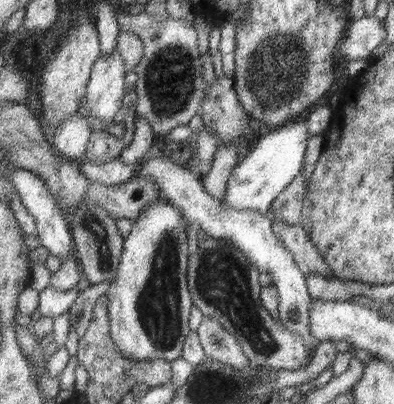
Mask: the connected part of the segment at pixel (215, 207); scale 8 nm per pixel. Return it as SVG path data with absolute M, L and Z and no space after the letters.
M168 156L156 157L140 162L136 175L145 176L155 182L162 197L178 206L187 222L196 222L207 234L214 238L228 239L235 247L244 251L249 261L260 272L266 272L272 283L279 291L279 318L290 331L299 334L306 341L306 347L313 350L318 347L320 340L311 331L311 304L313 298L307 285L307 275L297 265L293 254L284 246L281 238L273 228L274 220L269 214L257 211L236 210L224 208L220 199L214 199L208 194L199 176Z

